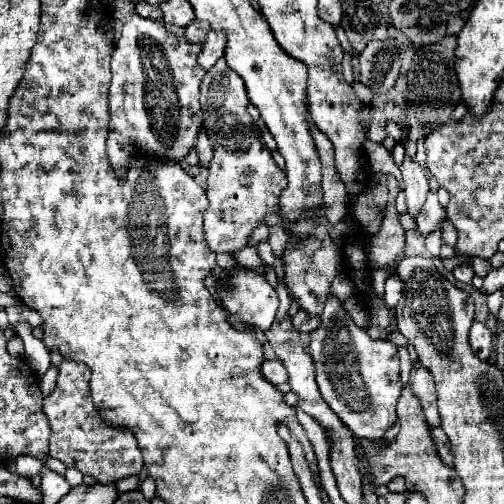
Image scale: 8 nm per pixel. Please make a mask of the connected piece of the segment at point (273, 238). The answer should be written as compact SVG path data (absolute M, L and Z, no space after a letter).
M273 225L273 227L269 227L269 239L267 239L267 241L269 241L275 257L281 257L283 249L285 249L287 243L289 243L289 235L287 235L287 231L285 231L283 227Z

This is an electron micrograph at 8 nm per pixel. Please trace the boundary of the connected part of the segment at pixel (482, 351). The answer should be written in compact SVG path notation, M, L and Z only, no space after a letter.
M473 323L471 325L471 331L469 331L469 341L471 341L471 347L475 351L475 355L481 359L481 361L489 361L491 357L491 351L493 351L493 333L489 331L489 327L485 323Z

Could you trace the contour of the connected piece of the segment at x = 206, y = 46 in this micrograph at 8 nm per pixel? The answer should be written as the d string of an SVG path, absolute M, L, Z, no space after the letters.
M209 31L205 37L205 43L203 43L199 65L203 69L211 69L215 65L215 61L223 57L225 45L227 45L227 37L223 31Z

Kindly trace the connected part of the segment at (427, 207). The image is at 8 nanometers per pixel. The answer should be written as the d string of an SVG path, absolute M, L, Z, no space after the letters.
M431 191L421 207L421 211L417 213L415 221L417 221L417 229L424 236L429 235L441 221L445 219L445 209L439 205L437 201L437 193Z

